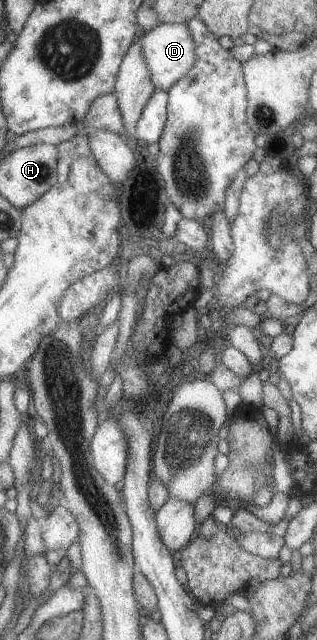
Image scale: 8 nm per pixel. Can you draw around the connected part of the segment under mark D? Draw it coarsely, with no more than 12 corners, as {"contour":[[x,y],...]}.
{"contour":[[161,23],[140,41],[156,89],[196,65],[188,24]]}

